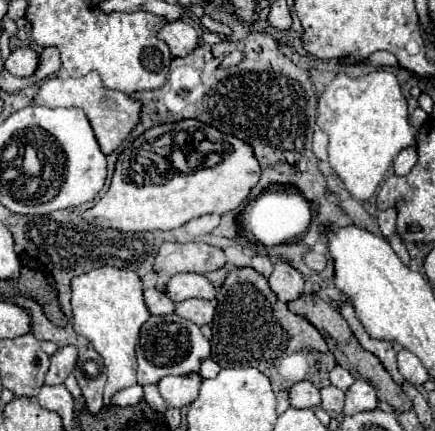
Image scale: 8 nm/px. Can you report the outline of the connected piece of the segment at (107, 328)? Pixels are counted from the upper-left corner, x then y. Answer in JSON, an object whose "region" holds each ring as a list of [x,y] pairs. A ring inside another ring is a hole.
{"region":[[[100,267],[88,275],[72,279],[72,317],[74,331],[86,337],[106,365],[106,387],[104,403],[112,405],[114,393],[136,383],[136,355],[134,347],[138,343],[140,327],[150,319],[150,311],[144,303],[142,281],[134,271]]]}

